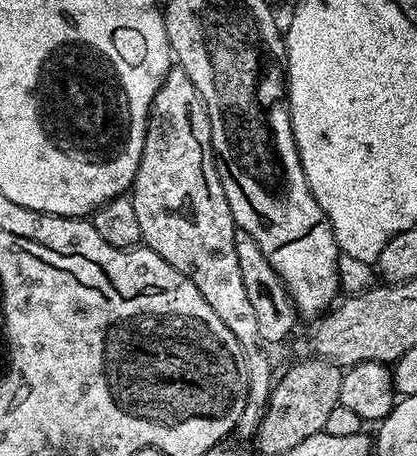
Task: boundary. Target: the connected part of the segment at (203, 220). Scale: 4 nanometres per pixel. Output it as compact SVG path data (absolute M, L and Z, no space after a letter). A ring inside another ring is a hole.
M171 67L160 90L156 90L156 98L152 98L144 150L129 198L139 219L145 247L189 278L241 346L246 389L234 420L234 432L246 440L257 435L266 417L274 373L266 352L268 345L261 337L256 313L240 277L235 248L237 228L228 200L224 198L218 166L214 162L206 164L206 152L208 156L211 146L210 124L205 115L206 107L196 86L192 86L192 78L188 78L182 68ZM246 412L258 412L258 416L254 416L255 428L246 424L246 420L250 420Z

